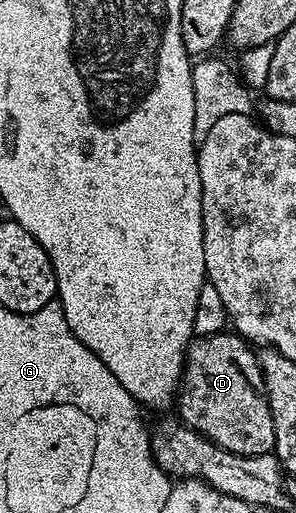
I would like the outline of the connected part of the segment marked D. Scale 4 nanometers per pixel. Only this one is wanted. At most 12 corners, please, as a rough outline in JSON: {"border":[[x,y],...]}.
{"border":[[244,336],[193,338],[183,426],[235,455],[275,448],[260,356]]}

